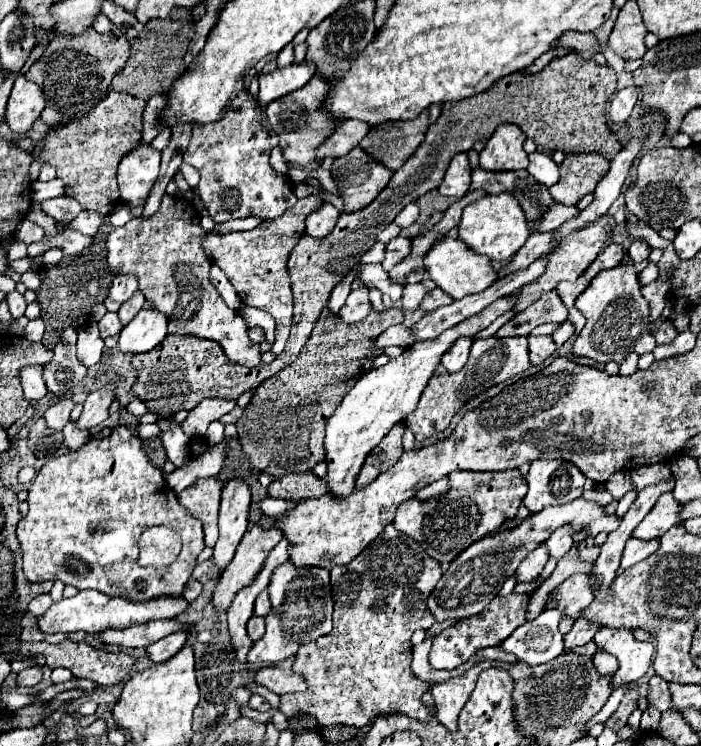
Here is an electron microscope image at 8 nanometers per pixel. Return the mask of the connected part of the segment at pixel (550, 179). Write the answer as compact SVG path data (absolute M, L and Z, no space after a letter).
M534 151L528 155L530 165L528 165L528 173L540 181L542 185L550 187L558 181L558 165L552 161L552 157L544 151Z

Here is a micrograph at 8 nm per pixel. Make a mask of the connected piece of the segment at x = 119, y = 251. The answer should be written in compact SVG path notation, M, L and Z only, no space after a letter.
M168 197L160 205L160 211L150 219L134 217L124 227L110 233L106 241L108 265L114 275L136 273L140 279L140 291L146 299L168 313L168 333L174 335L196 335L204 339L218 341L232 363L246 367L256 367L262 363L262 351L258 343L252 343L246 333L246 323L240 313L228 309L222 297L216 293L208 271L212 263L202 251L204 229L200 225L200 215L182 197Z

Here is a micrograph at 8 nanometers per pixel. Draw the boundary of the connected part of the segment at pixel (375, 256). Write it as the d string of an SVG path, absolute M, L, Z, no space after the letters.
M375 243L360 259L361 263L381 263L384 260L385 245Z

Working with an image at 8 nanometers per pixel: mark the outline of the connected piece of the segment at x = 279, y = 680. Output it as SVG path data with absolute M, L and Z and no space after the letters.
M264 667L256 673L256 683L268 687L270 691L284 695L284 693L298 693L298 691L306 691L306 681L300 673L288 669L278 669L278 667Z

